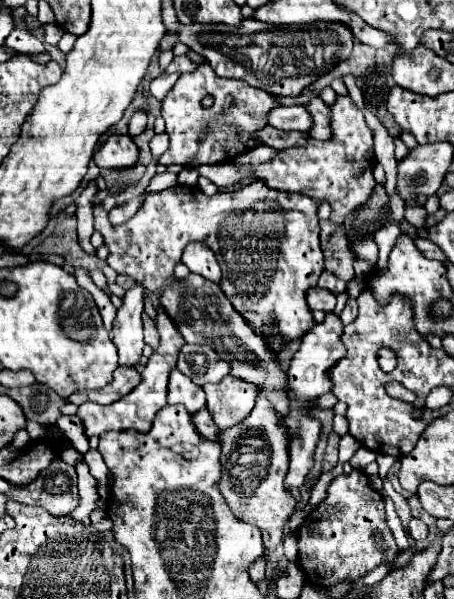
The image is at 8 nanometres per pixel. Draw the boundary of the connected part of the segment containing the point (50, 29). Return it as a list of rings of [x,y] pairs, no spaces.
[[[45,24],[45,42],[49,44],[57,44],[59,38],[63,36],[63,30],[57,26],[57,24]]]

